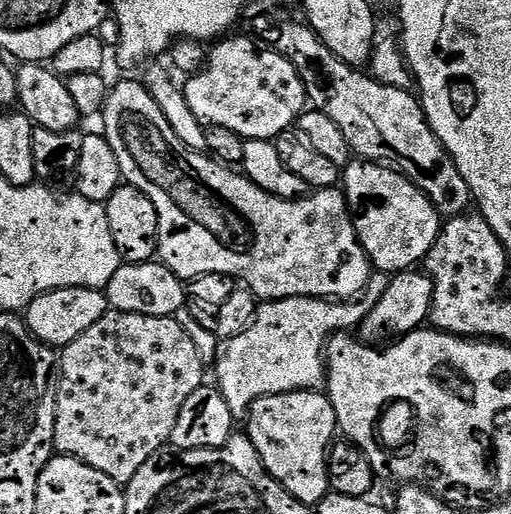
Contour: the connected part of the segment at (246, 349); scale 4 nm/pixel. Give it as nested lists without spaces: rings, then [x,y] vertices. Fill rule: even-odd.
[[[373,271],[372,279],[355,302],[319,300],[313,296],[263,301],[252,323],[238,335],[225,339],[216,356],[214,384],[226,398],[232,417],[247,417],[254,402],[267,396],[323,389],[329,339],[359,326],[378,298],[386,294],[389,279],[389,273]]]

